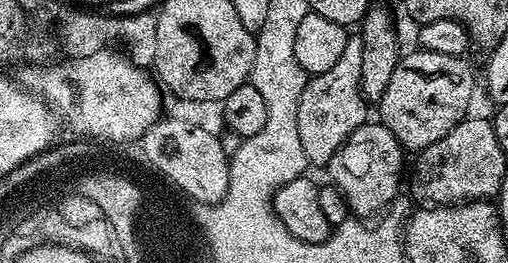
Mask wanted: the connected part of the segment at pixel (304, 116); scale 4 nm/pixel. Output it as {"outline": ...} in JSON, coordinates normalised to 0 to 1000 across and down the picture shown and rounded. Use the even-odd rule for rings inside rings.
{"outline":[[[683,141],[677,202],[661,228],[661,247],[646,274],[616,285],[604,308],[591,365],[591,551],[612,635],[642,639],[657,582],[679,548],[705,487],[724,464],[724,392],[709,350],[709,240],[717,228],[711,141]]]}

